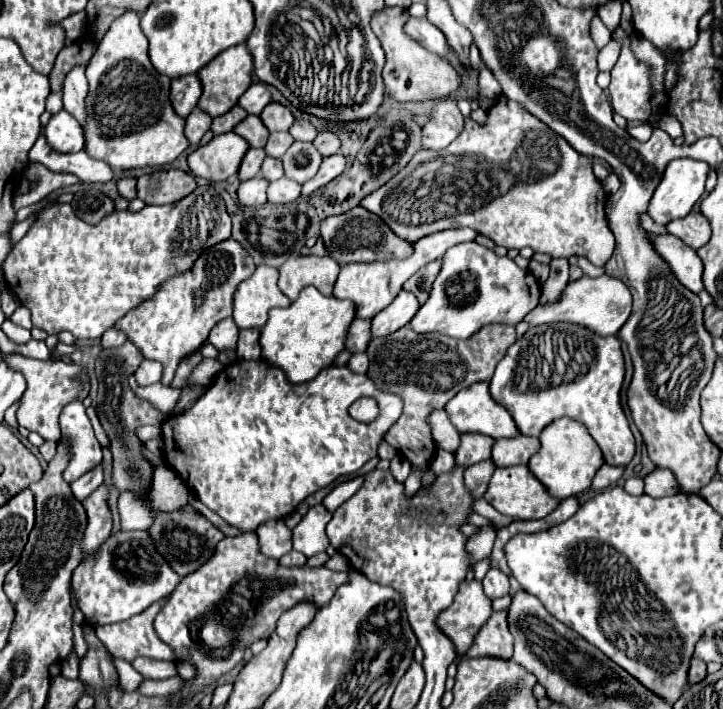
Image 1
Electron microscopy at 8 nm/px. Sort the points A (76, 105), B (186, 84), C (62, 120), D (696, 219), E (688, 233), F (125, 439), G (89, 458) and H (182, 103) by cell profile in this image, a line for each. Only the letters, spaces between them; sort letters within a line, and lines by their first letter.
A
B H
C
D E
F
G

